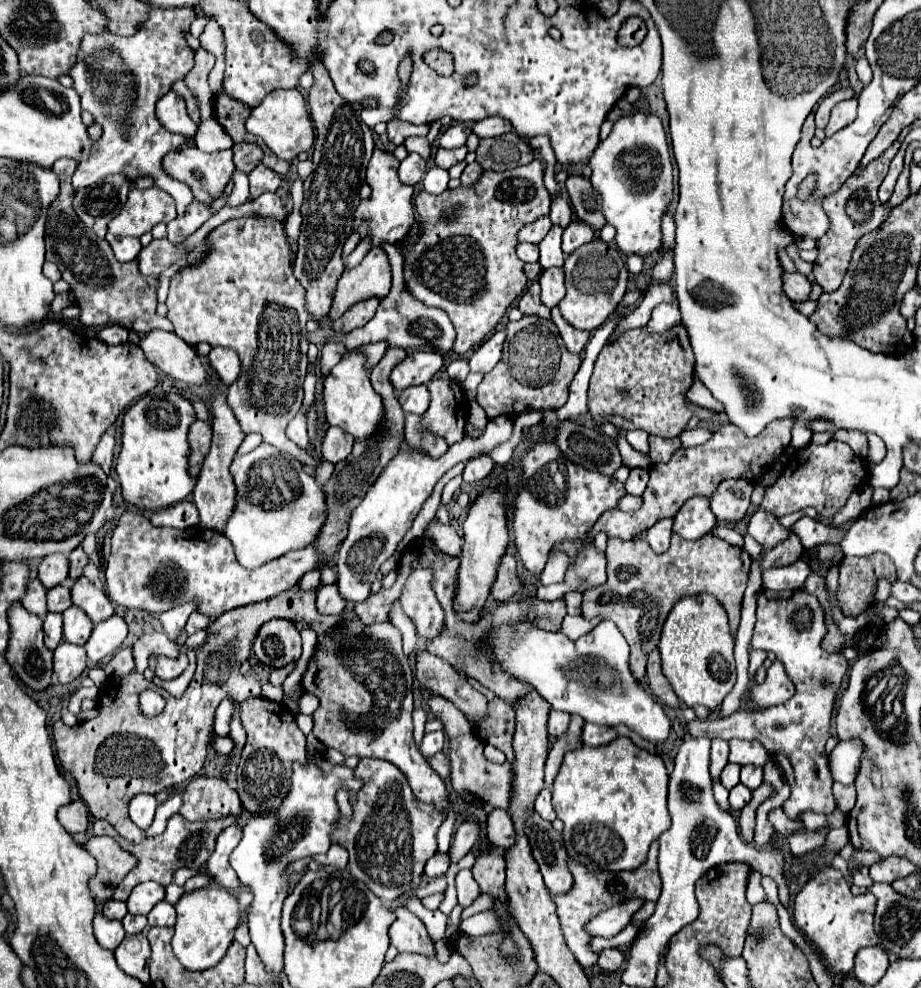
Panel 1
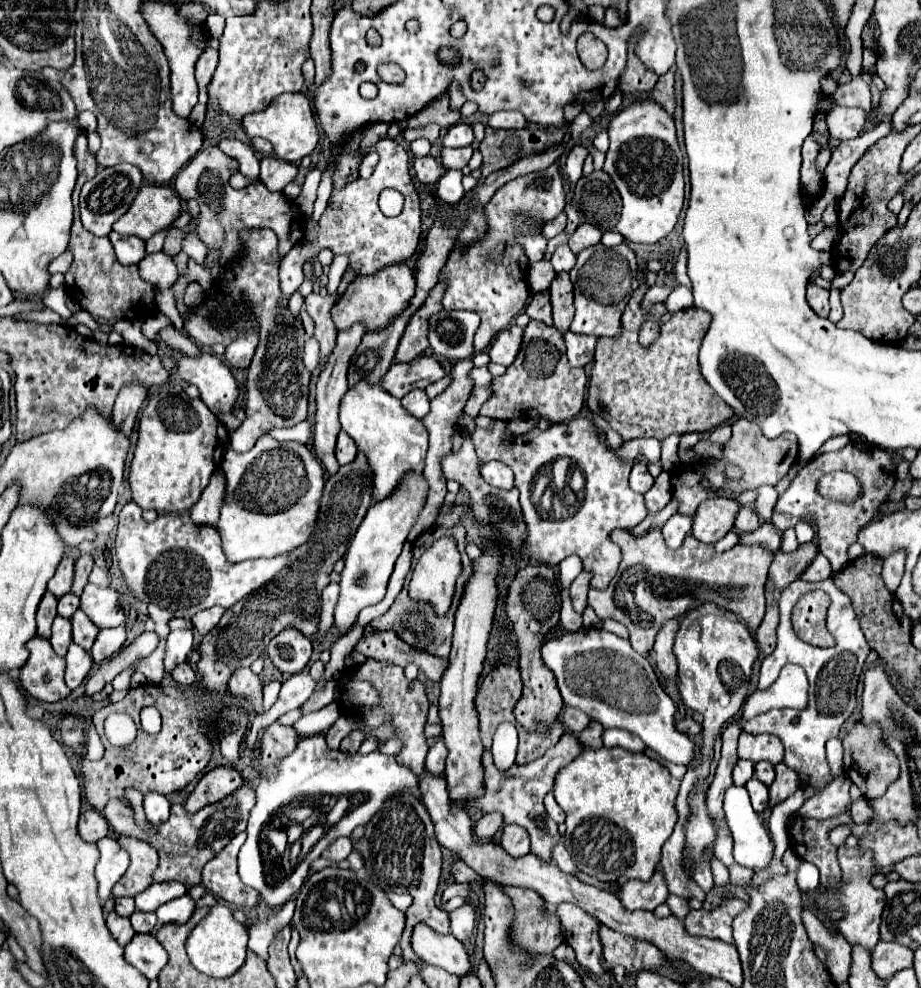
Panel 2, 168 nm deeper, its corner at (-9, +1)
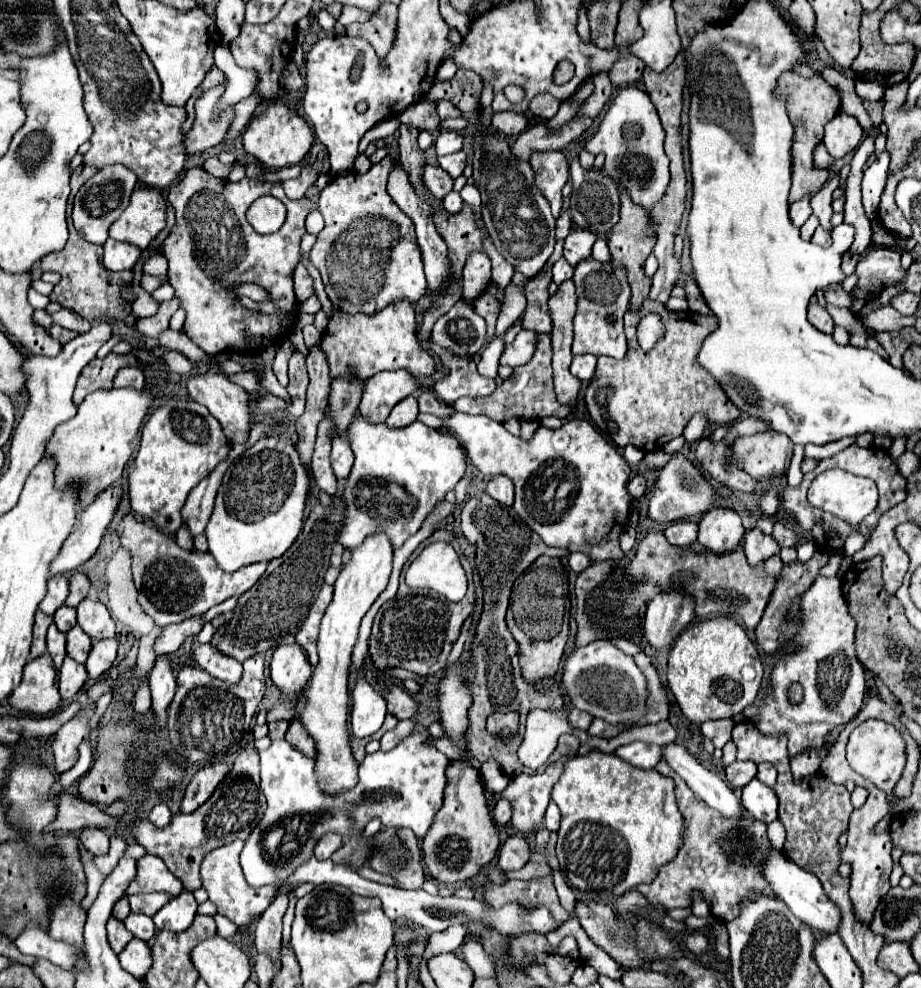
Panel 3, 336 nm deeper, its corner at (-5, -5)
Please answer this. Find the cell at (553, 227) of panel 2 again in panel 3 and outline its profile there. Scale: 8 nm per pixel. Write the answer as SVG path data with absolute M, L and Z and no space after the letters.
M562 212L560 218L556 220L556 240L566 238L568 232L570 232L570 228L572 228L572 218L570 218L568 212Z

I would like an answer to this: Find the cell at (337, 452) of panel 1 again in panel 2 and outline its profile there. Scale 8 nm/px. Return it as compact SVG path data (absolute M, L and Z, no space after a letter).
M342 430L338 434L338 444L336 444L336 458L340 464L350 464L354 458L356 458L358 450L356 450L356 444L354 440Z

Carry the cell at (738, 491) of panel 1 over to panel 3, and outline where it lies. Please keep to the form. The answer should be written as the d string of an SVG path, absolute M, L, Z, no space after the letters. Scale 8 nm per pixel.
M758 528L754 530L746 530L744 534L744 552L750 564L760 564L766 558L770 558L772 554L776 554L780 550L778 542L772 536L762 534Z

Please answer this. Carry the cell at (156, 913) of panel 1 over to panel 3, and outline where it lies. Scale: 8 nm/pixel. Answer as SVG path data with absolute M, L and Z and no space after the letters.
M182 892L182 896L172 898L164 908L160 908L154 916L154 924L158 930L174 930L184 932L194 916L196 916L196 900L190 892Z

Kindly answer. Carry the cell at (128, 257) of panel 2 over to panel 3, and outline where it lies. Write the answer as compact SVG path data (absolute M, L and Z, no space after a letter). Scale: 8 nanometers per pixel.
M108 238L104 244L104 266L114 272L132 270L140 254L142 254L140 248L134 248L128 242L118 242L118 240Z

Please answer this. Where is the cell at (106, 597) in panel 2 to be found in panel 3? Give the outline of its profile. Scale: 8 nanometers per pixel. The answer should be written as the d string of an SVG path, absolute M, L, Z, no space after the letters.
M84 598L78 604L78 626L82 626L94 642L102 638L114 638L114 620L100 600Z

